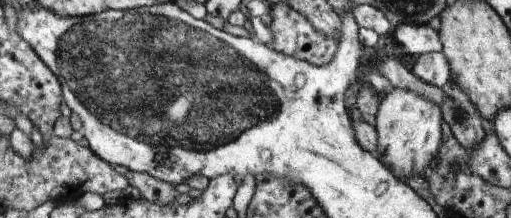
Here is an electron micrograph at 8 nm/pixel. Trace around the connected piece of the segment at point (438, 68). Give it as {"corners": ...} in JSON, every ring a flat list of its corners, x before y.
{"corners":[[443,52,420,55,412,72,424,82,440,88,446,87,453,80,449,60]]}

